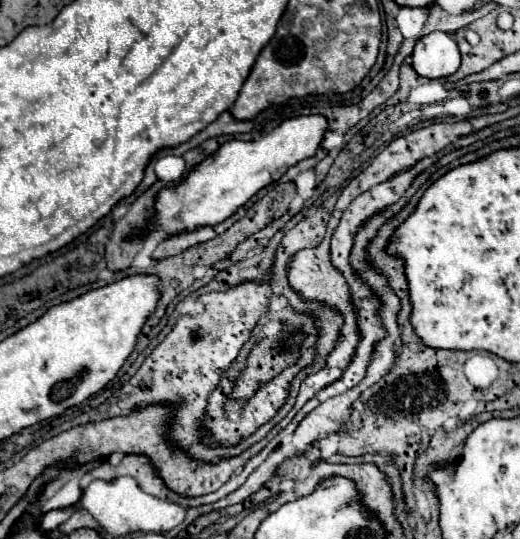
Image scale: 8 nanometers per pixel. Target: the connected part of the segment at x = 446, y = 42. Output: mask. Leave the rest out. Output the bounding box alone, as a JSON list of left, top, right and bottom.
[411,32,459,78]

